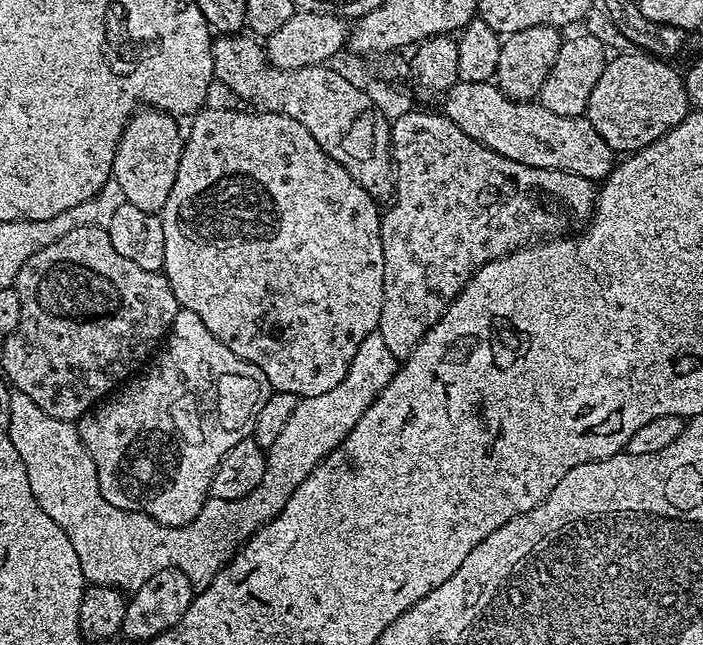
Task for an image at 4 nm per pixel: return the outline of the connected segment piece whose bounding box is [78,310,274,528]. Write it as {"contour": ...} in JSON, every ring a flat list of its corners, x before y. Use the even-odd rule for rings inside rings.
{"contour":[[177,312,168,329,166,346,151,357,147,367,115,389,110,398,85,412,78,421,80,437,90,458,94,458,98,486,106,502,131,512,144,512,167,528,191,524,209,499,218,462,222,462,226,450,251,437,258,413,273,391,266,374,262,374,258,366,238,358,234,350,222,346,222,342,202,326,198,314]]}

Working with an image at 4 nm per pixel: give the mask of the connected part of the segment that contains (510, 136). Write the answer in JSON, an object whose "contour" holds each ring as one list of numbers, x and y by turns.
{"contour":[[457,82,449,92,443,93,442,100,444,100,443,115,447,116,450,122,454,122,454,126,470,134,470,138,474,138,479,144,485,144,491,152,502,154,514,162,522,162,535,168,578,174,593,182,602,182,612,173,614,167,612,148,606,146,606,142,602,142,602,134,598,134,598,130,594,130,594,126,590,126,590,122,584,116,563,116,554,114,554,110,546,110,539,102,512,100,492,82,487,84]]}

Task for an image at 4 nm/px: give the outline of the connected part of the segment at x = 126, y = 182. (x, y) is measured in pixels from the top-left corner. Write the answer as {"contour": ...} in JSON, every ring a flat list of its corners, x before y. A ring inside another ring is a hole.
{"contour":[[150,107,137,111,128,120,122,138,116,144,112,167,112,179,118,182,118,186,122,186,125,204,138,206,138,210,147,212,163,212,166,198,170,198,170,190,174,190,174,178,178,178,178,162,184,149,185,137,182,135,182,128,180,132,176,124,179,124,177,117,169,116,166,112,157,112,155,108]]}

